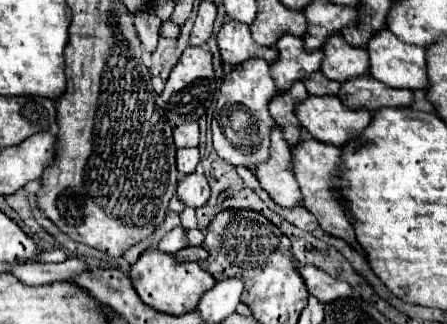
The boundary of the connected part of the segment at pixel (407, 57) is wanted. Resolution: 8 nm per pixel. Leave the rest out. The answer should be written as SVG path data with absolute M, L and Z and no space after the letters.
M387 29L387 31L379 31L379 35L375 35L371 43L367 43L367 53L369 53L369 63L371 63L369 73L377 81L395 89L427 89L429 87L427 55L423 47L403 43Z

